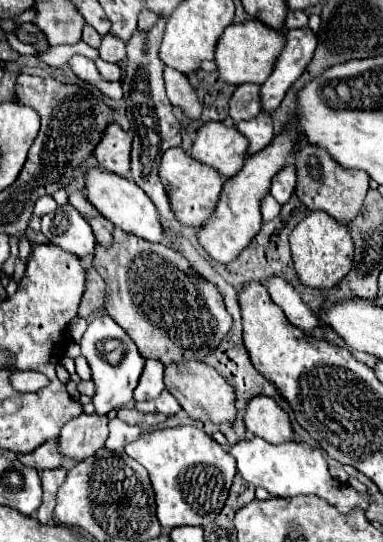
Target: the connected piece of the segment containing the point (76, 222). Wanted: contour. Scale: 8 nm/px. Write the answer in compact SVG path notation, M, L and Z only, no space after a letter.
M70 204L58 206L52 214L42 216L42 234L50 244L84 258L96 250L92 228L82 214Z

